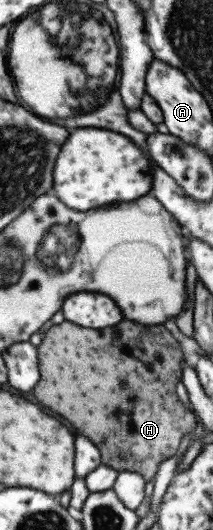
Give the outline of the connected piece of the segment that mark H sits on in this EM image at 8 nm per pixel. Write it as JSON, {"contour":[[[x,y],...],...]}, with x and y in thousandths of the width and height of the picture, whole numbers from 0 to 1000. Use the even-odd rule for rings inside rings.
{"contour":[[[577,602],[493,621],[399,621],[296,606],[249,611],[169,655],[192,715],[155,745],[192,764],[296,783],[380,821],[427,830],[469,855],[474,875],[549,889],[648,892],[690,909],[718,904],[737,877],[822,855],[859,821],[925,798],[897,770],[873,774],[822,745],[822,723],[854,709],[850,664],[845,651],[761,611],[662,613]]]}

